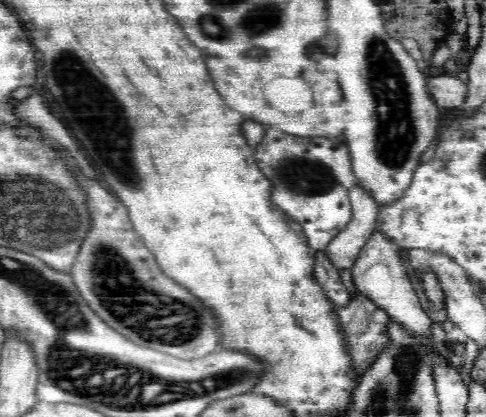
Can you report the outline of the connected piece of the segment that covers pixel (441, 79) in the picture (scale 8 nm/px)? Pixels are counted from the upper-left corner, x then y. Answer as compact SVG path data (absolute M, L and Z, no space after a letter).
M440 71L428 80L427 92L437 106L454 108L456 112L466 101L467 84L459 80L455 74Z

